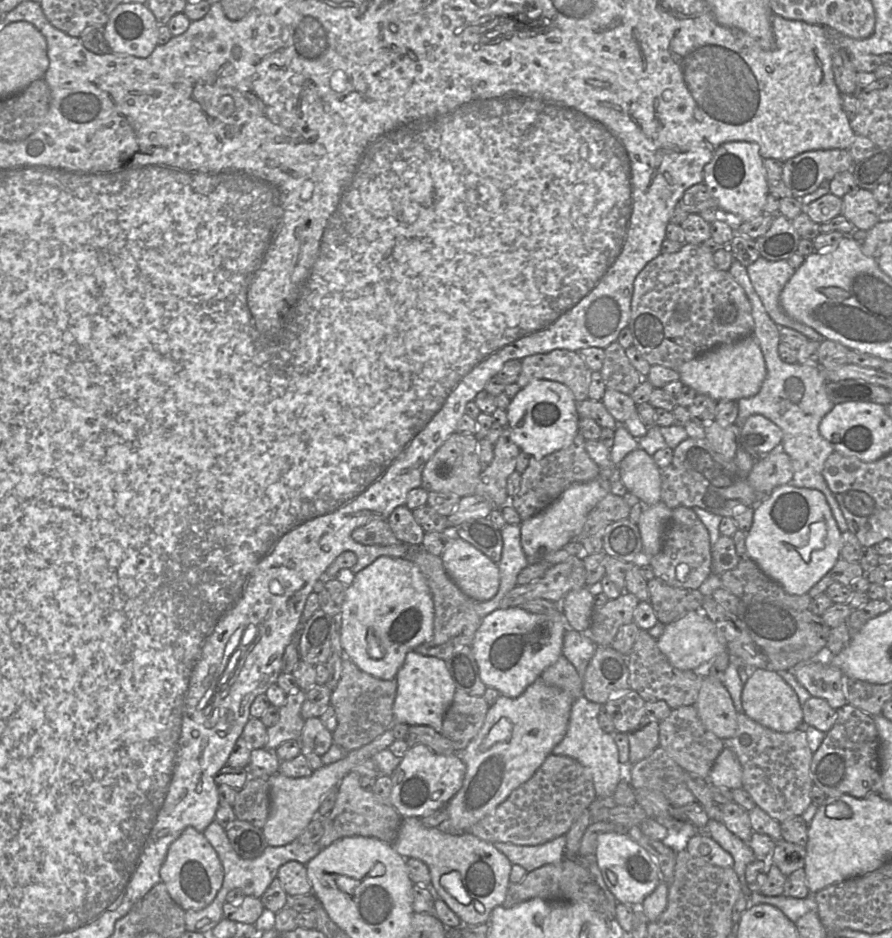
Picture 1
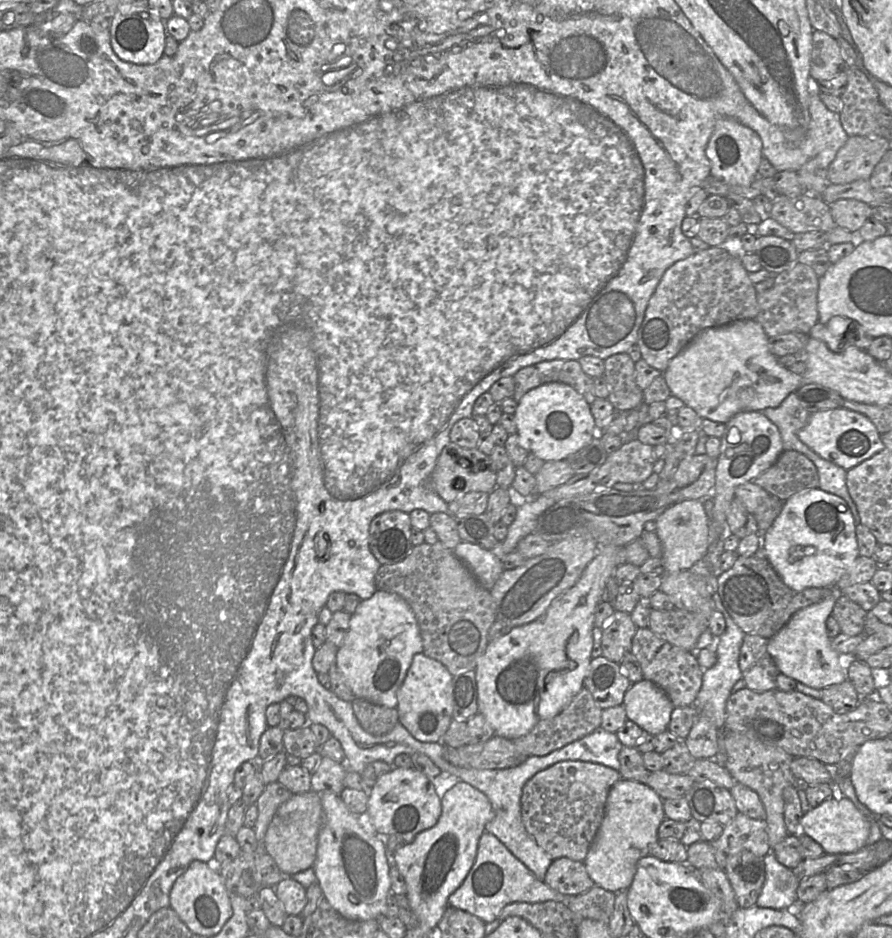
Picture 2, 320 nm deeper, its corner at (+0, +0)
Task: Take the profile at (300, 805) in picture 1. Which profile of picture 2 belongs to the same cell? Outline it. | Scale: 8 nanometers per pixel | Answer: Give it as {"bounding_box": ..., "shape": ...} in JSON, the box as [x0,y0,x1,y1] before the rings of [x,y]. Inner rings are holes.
{"bounding_box":[397,652,453,742],"shape":[[[423,652],[413,656],[406,677],[397,691],[398,720],[409,733],[422,742],[440,742],[452,717],[451,682],[453,675],[439,661]]]}

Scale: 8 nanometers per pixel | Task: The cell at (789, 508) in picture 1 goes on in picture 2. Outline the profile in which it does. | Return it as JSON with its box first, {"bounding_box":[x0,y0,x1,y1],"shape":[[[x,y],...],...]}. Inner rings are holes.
{"bounding_box":[762,488,860,591],"shape":[[[819,488],[799,492],[784,501],[780,514],[762,535],[762,549],[781,580],[795,591],[809,587],[834,588],[860,556],[856,524],[847,503],[839,496]]]}

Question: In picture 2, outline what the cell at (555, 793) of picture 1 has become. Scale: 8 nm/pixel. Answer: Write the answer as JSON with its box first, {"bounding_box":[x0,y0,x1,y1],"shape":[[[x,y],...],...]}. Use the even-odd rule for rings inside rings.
{"bounding_box":[521,760,621,861],"shape":[[[580,760],[557,762],[539,771],[525,783],[521,795],[527,832],[553,860],[567,857],[583,861],[603,820],[609,791],[621,778],[611,767]]]}

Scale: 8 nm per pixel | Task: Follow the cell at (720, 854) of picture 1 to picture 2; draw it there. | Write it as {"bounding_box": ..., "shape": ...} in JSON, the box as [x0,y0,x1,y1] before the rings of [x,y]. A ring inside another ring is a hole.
{"bounding_box":[709,812,770,857],"shape":[[[738,812],[736,817],[724,826],[722,834],[709,843],[726,855],[734,855],[743,850],[748,850],[758,857],[765,857],[770,852],[767,822],[765,819],[752,819]]]}

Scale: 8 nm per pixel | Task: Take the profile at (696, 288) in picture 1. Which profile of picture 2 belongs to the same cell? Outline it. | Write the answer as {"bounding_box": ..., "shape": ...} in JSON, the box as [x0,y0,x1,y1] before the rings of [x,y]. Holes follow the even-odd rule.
{"bounding_box":[637,245,757,373],"shape":[[[730,245],[709,247],[675,262],[665,271],[639,328],[637,345],[641,359],[663,373],[670,360],[701,330],[756,318],[757,293],[740,262],[743,254]]]}

